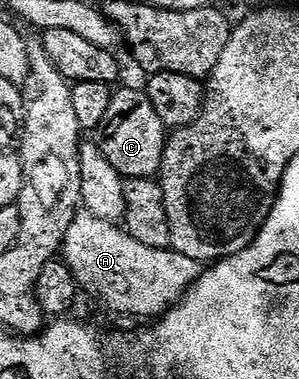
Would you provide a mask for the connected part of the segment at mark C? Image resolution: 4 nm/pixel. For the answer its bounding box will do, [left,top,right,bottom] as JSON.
[98,87,166,179]

